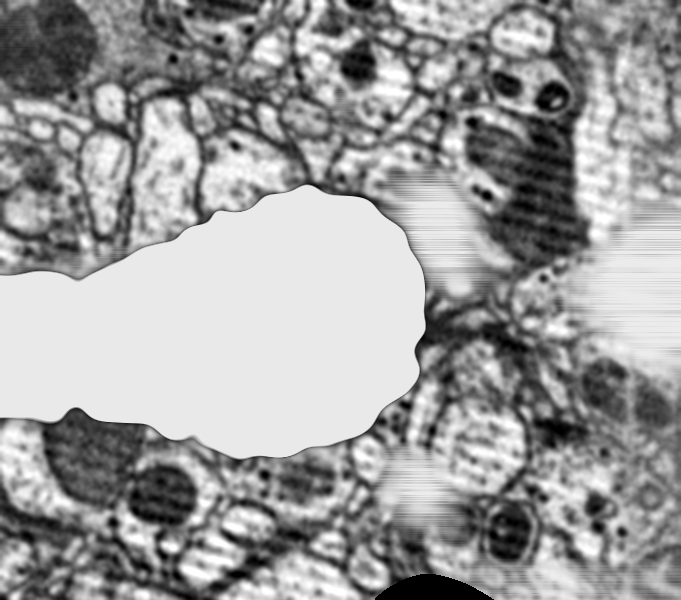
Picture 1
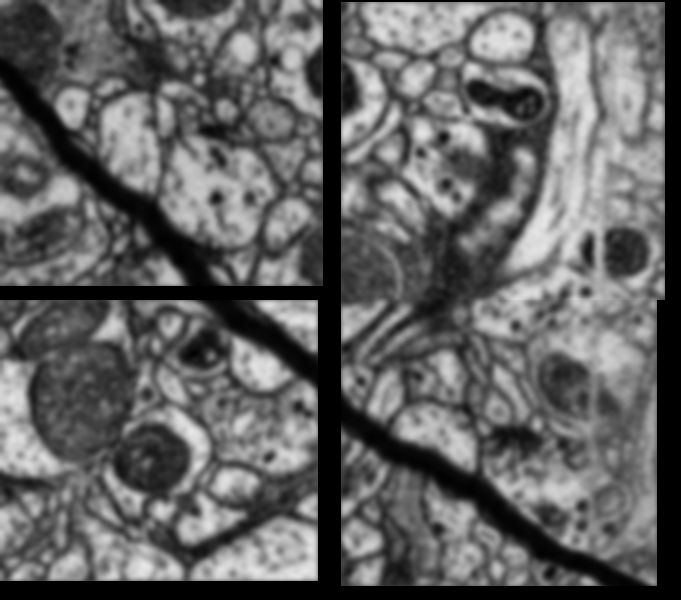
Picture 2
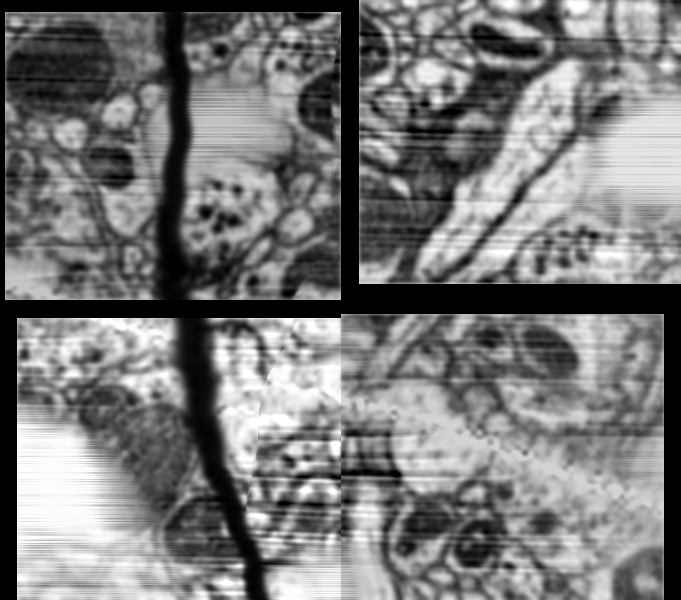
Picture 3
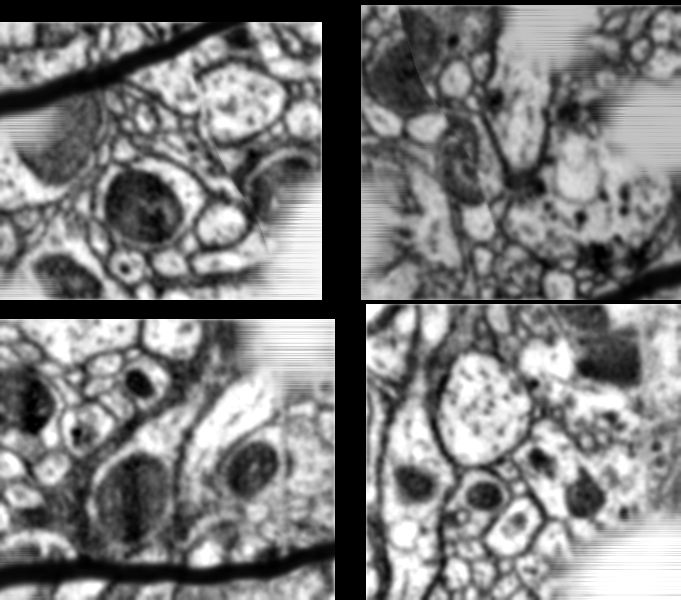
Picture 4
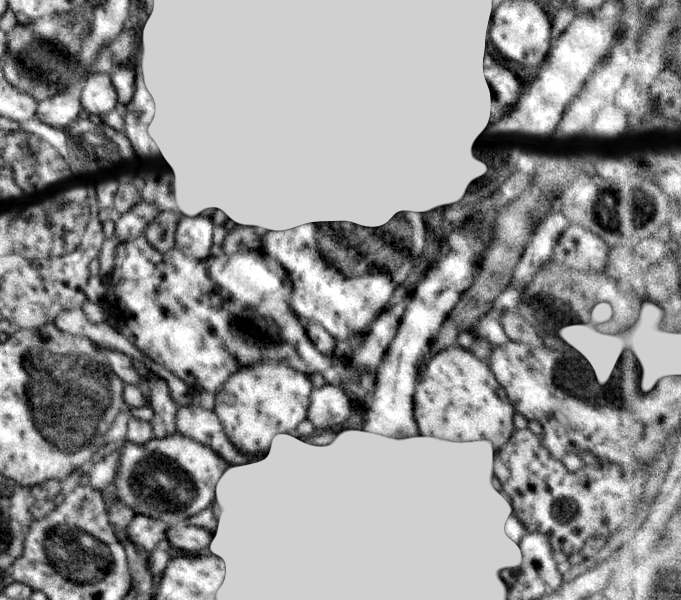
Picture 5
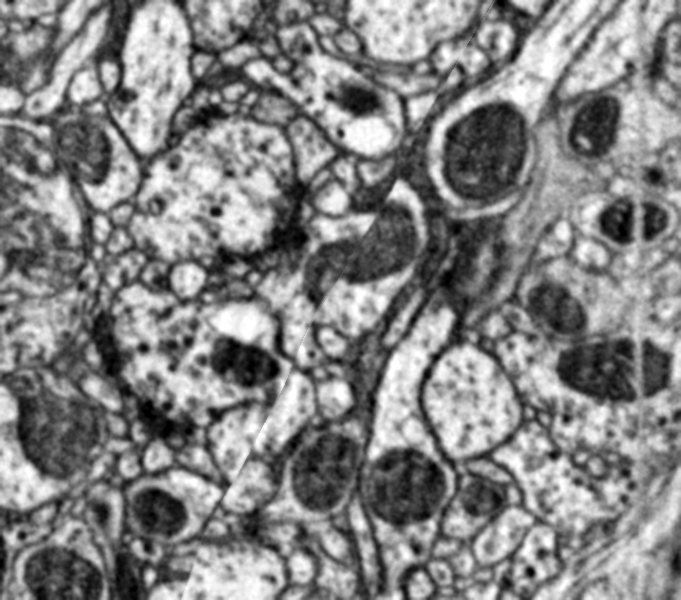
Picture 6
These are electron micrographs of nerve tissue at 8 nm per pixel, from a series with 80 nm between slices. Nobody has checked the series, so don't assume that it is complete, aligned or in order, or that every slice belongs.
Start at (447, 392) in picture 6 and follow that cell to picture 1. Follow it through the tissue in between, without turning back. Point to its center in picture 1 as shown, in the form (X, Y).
(478, 448)

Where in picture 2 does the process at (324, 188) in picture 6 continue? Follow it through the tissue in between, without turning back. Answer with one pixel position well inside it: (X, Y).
(287, 218)

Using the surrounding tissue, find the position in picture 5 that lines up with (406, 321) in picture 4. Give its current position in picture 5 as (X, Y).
(388, 328)

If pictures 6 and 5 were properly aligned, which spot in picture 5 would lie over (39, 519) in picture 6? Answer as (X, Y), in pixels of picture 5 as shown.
(46, 487)

